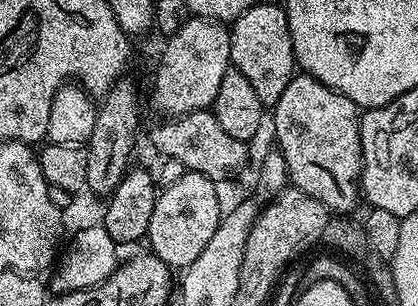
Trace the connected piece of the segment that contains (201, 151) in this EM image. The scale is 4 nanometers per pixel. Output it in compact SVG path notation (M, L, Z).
M211 111L184 113L182 117L165 119L153 129L153 145L162 158L177 159L185 170L201 172L216 183L237 173L249 161L250 146L239 139L231 139L215 119Z

